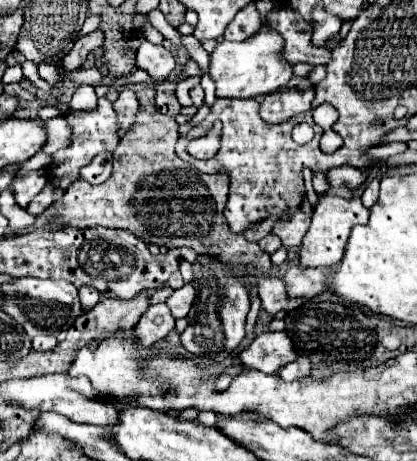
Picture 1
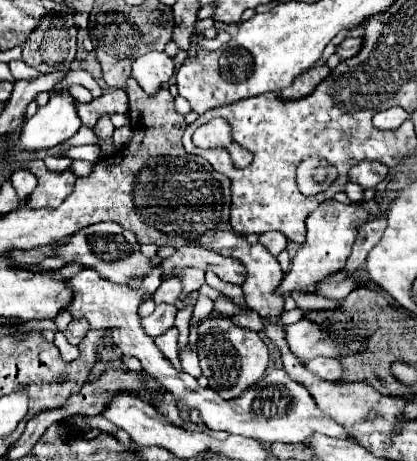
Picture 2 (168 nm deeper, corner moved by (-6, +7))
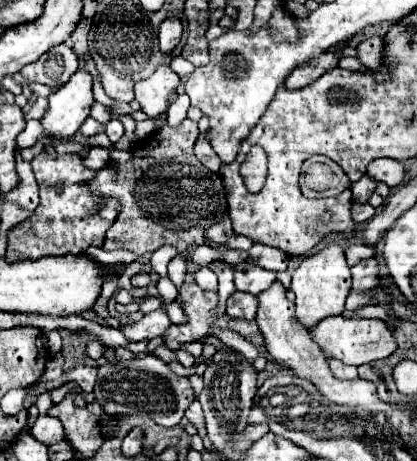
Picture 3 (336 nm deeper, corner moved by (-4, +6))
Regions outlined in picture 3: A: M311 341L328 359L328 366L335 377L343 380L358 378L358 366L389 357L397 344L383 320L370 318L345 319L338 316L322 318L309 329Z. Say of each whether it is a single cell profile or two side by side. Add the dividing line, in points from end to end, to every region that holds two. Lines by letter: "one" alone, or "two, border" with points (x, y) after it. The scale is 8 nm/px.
A: two, border (328, 359), (338, 359), (357, 367)

